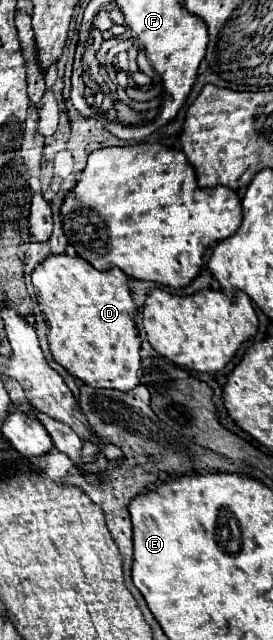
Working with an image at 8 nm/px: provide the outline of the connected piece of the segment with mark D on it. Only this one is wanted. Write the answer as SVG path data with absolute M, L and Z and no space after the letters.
M52 254L34 268L30 278L48 326L54 360L94 388L132 390L138 384L142 340L134 326L136 304L126 284L128 276L118 268L98 272L80 256Z

